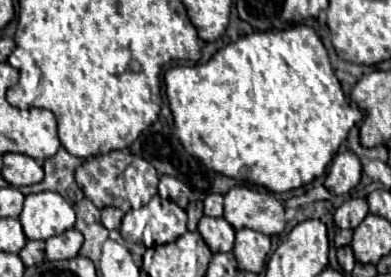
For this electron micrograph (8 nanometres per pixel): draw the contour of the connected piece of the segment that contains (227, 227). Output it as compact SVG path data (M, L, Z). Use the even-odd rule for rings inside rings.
M202 217L198 231L212 253L232 251L234 247L234 229L224 217Z

